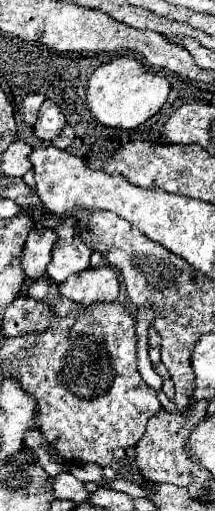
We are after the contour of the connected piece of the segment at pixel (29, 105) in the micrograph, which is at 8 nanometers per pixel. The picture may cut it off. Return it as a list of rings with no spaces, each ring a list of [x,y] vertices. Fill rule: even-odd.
[[[27,94],[25,96],[25,100],[23,100],[23,112],[25,112],[25,122],[29,126],[35,124],[37,112],[39,112],[39,106],[43,104],[43,100],[45,100],[45,96],[41,96],[41,94]]]

